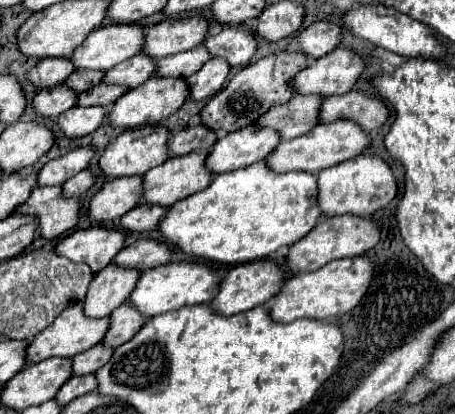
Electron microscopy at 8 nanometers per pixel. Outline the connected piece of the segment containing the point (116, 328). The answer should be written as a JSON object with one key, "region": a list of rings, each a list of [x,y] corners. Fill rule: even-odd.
{"region":[[[125,303],[121,307],[117,307],[109,315],[109,321],[111,323],[109,323],[109,329],[107,329],[105,337],[101,339],[101,345],[113,347],[113,349],[119,347],[121,343],[129,341],[135,335],[135,331],[139,331],[141,325],[145,323],[145,319],[141,317],[141,313],[135,311],[129,305],[125,305]]]}

